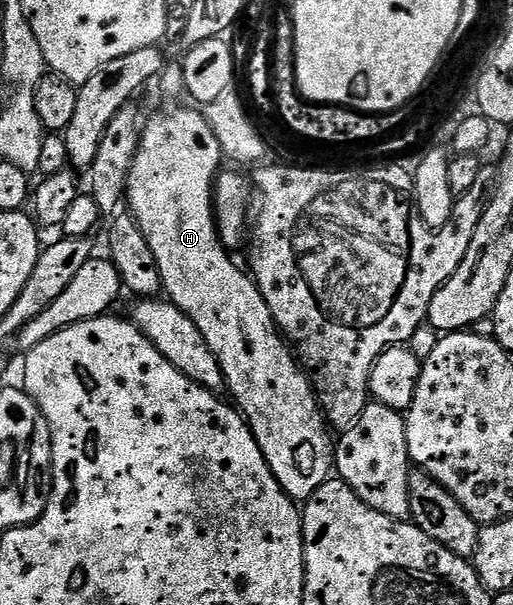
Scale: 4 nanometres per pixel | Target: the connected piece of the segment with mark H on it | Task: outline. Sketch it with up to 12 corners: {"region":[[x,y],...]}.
{"region":[[200,109],[144,123],[128,213],[275,480],[307,500],[335,438],[217,228]]}

